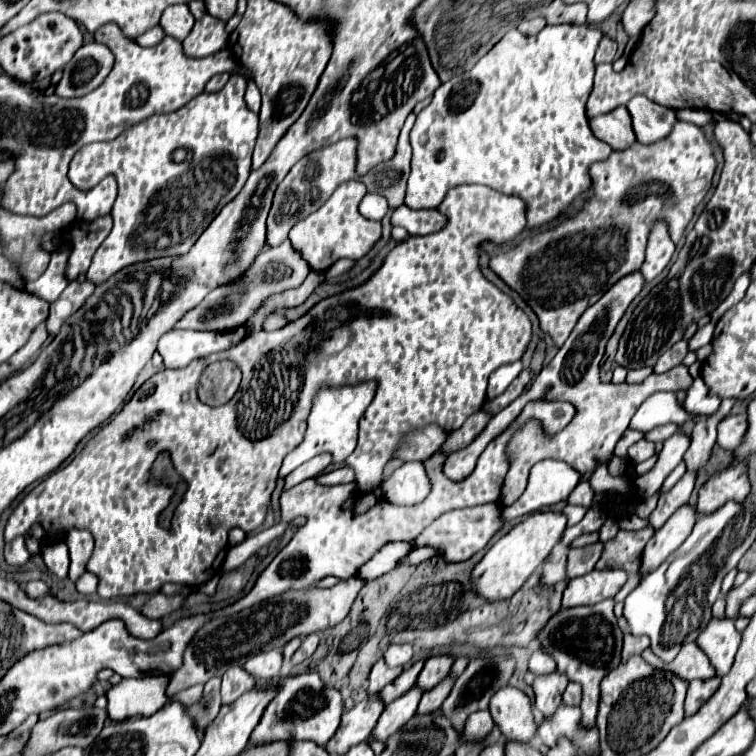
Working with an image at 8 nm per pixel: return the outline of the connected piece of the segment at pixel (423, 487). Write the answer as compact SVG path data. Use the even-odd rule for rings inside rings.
M403 463L383 485L381 493L387 501L393 505L419 505L419 501L427 499L427 493L431 493L431 481L427 477L427 471L423 463Z

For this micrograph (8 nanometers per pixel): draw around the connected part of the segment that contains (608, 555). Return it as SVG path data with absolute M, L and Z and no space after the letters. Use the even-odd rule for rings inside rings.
M645 527L639 531L621 529L617 537L603 543L603 553L595 569L623 569L627 573L633 571L635 575L641 563L641 551L645 543L653 537L653 533L655 531L651 527Z

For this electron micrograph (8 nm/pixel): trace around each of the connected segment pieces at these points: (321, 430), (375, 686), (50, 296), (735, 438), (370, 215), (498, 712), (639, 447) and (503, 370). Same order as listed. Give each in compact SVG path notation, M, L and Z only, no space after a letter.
M363 383L363 385L353 385L353 387L337 387L337 389L321 389L317 397L313 399L313 409L309 415L309 427L305 433L305 439L301 445L297 445L281 465L281 477L289 475L295 467L305 463L307 459L319 455L319 453L330 453L333 459L343 459L347 457L357 443L357 423L367 405L371 403L375 395L375 383Z
M379 659L379 661L373 665L373 669L371 669L367 691L369 691L371 695L377 695L387 683L391 683L393 679L397 679L401 673L403 673L403 667L391 669L391 667L387 667L387 663L385 663L383 659Z
M61 245L59 249L55 249L51 253L51 263L47 267L47 271L33 283L27 283L25 289L49 303L53 303L61 291L67 287L67 279L63 275L65 271L65 261L67 261L67 255L69 253L69 247L67 245Z
M741 413L741 415L723 417L723 421L719 421L717 431L719 431L717 445L721 445L723 449L733 451L741 443L741 439L743 439L743 435L747 431L747 415Z
M367 193L359 205L359 211L363 217L367 219L375 219L375 221L381 221L381 217L385 215L387 211L387 201L385 197L381 195L375 195L375 193Z
M515 687L499 689L499 693L491 697L489 711L493 715L493 721L505 735L505 739L523 743L531 741L537 725L531 713L529 697L523 691Z
M641 439L641 441L637 441L635 445L629 447L627 457L629 457L631 463L641 463L641 461L647 461L653 453L655 453L655 443L651 443L647 439Z
M515 361L515 363L503 365L503 367L499 367L497 371L493 371L493 375L489 377L487 399L495 399L495 397L499 397L499 395L511 385L511 381L521 373L521 369L523 369L521 361Z

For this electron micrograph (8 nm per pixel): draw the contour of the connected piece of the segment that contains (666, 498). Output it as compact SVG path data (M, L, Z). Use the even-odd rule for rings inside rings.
M687 471L687 473L681 477L681 481L679 481L669 493L665 493L665 495L659 497L659 503L657 503L655 511L649 515L649 525L651 525L655 531L661 529L661 527L667 523L667 519L669 519L679 507L683 507L683 505L689 501L689 495L691 495L691 491L693 491L693 485L695 485L695 475Z

